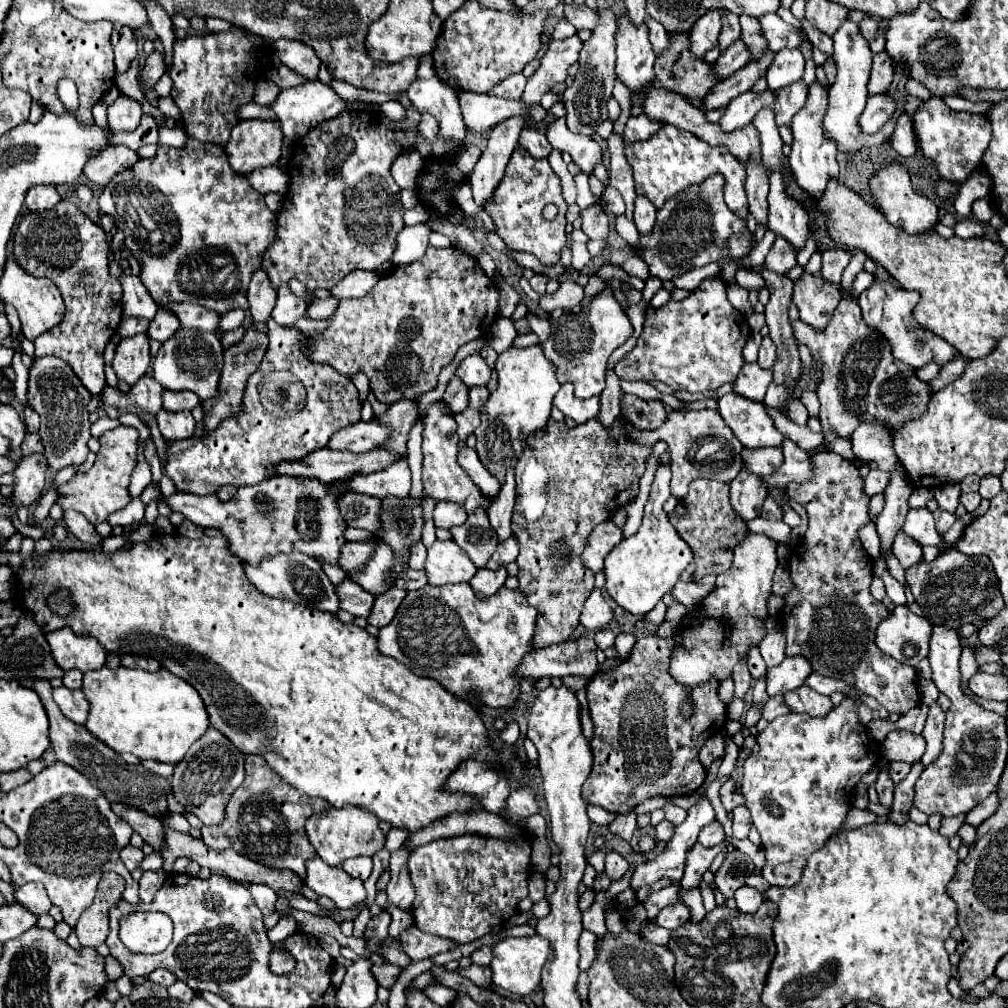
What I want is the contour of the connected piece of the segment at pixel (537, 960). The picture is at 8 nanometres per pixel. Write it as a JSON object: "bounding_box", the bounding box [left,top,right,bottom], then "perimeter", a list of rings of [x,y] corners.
{"bounding_box":[490,937,552,995],"perimeter":[[[504,937],[500,943],[494,945],[494,959],[490,963],[492,969],[492,981],[496,987],[518,993],[518,995],[530,995],[536,991],[542,983],[542,967],[548,961],[552,953],[550,941],[544,937]]]}

